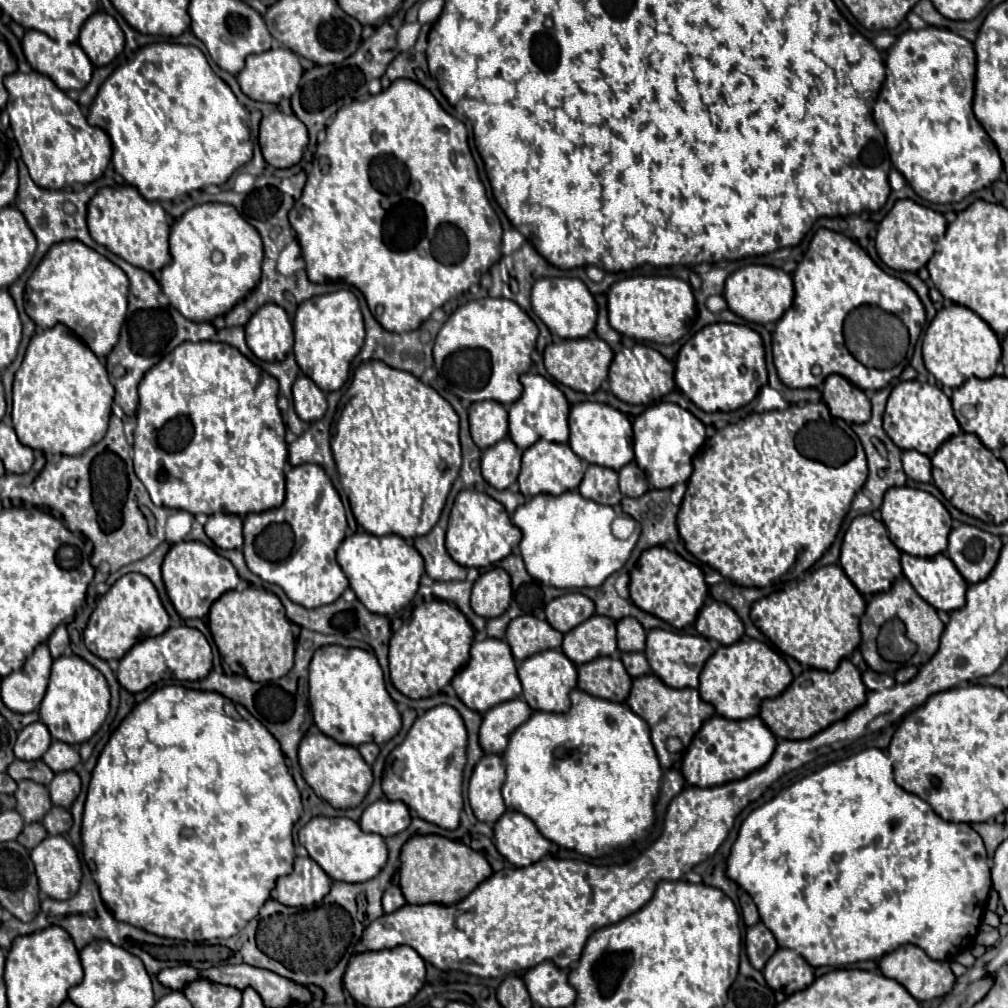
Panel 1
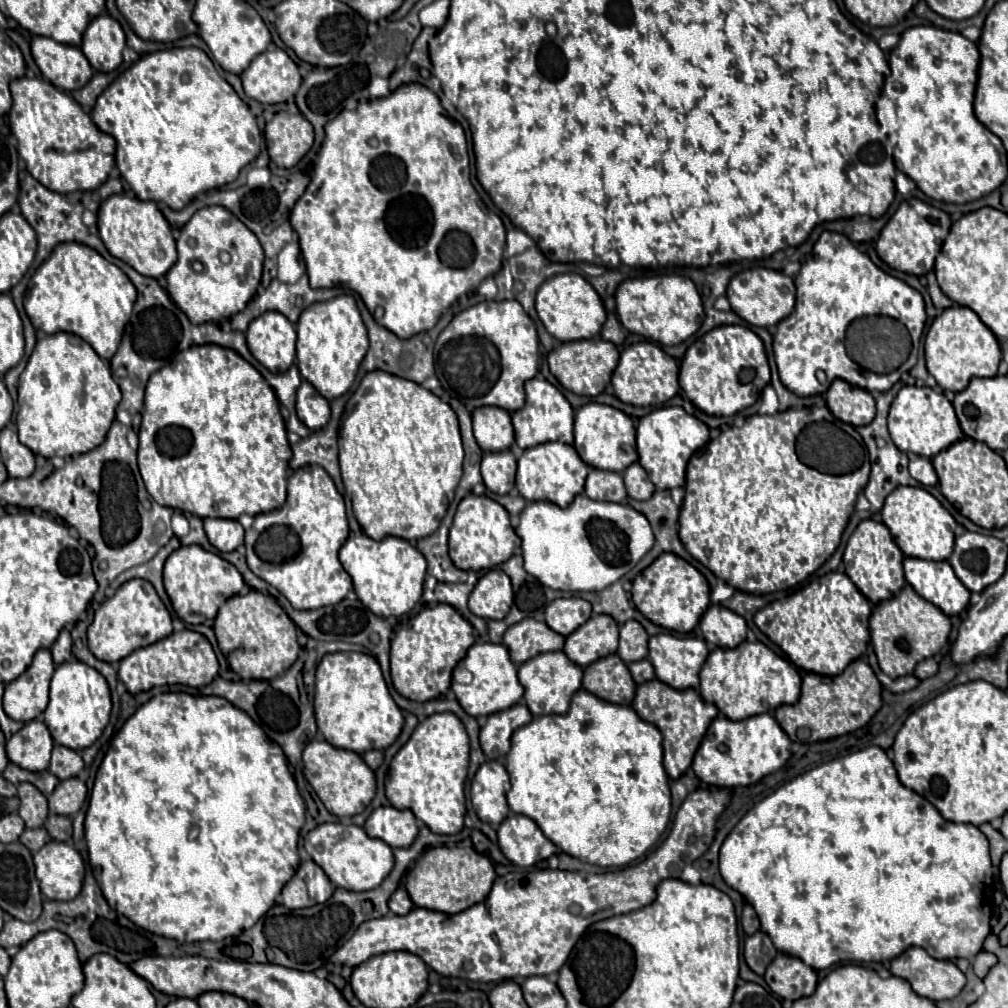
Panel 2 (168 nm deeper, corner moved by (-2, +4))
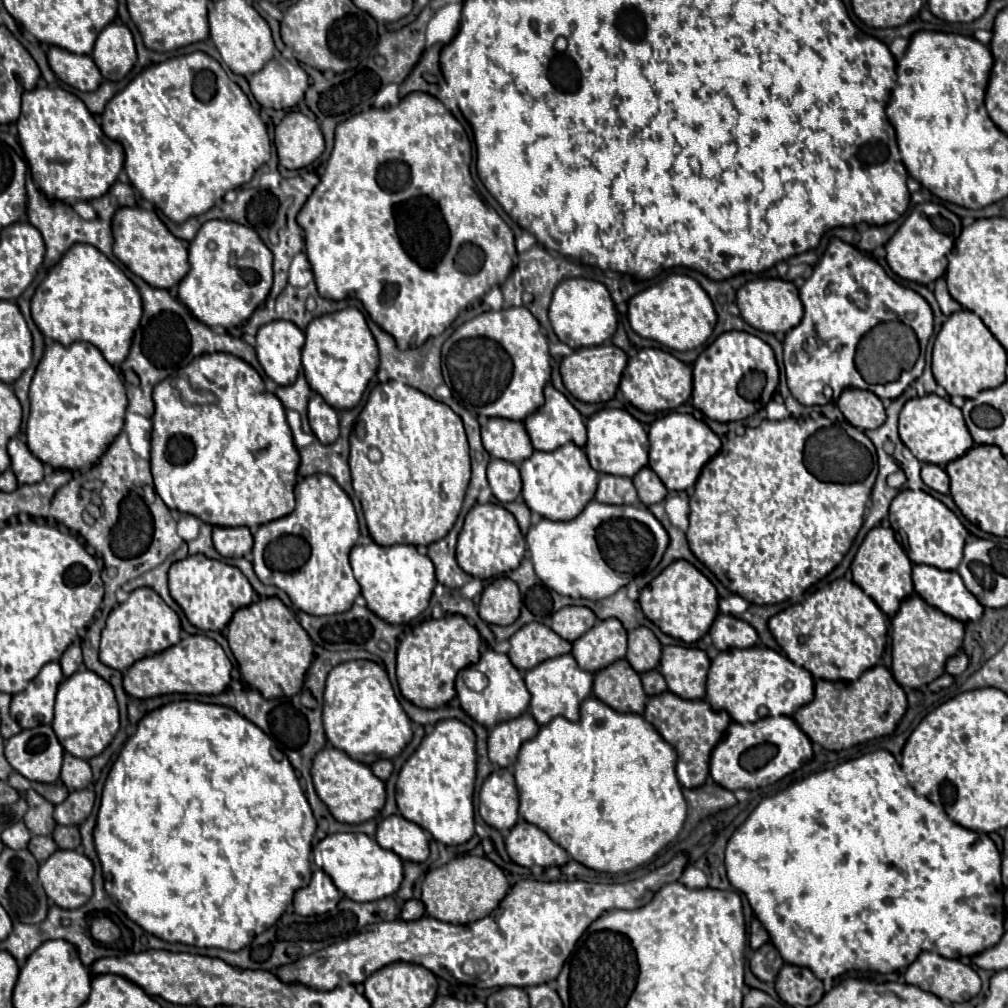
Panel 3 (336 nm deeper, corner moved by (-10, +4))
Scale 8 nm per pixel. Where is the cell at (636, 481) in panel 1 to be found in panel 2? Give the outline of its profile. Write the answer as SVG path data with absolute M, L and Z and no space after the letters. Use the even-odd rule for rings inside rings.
M638 462L630 464L622 472L622 478L624 478L624 484L626 484L628 496L634 498L634 500L648 500L654 494L654 490L656 490L656 486L646 476L646 470Z

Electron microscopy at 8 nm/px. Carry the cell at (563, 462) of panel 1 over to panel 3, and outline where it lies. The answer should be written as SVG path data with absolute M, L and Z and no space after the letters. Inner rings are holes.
M564 444L552 452L534 452L520 464L522 496L532 512L550 520L572 520L594 498L598 472L586 460L586 454L576 444Z

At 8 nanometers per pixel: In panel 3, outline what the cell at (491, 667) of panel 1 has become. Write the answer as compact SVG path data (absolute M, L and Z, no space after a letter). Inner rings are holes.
M486 650L480 656L480 660L474 664L474 668L480 670L488 678L488 686L482 692L474 692L464 684L462 686L456 684L456 692L458 692L458 698L460 698L462 710L466 714L470 714L478 724L482 724L486 728L492 728L494 724L504 722L504 720L512 720L512 718L516 718L516 716L520 716L520 714L524 714L528 710L530 692L528 692L528 688L524 684L524 678L518 672L518 668L510 662L510 658L506 654Z

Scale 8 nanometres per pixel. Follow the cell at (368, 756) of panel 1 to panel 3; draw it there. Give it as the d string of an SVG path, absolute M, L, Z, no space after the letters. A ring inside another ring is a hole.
M376 760L370 768L380 780L388 780L388 776L392 774L392 762L390 760Z

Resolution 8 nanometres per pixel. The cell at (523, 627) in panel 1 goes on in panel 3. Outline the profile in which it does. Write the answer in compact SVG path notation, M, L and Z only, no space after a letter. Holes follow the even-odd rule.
M534 622L534 624L524 624L510 638L508 658L518 670L526 672L536 664L548 658L568 654L570 650L572 650L572 644L568 640L560 638L552 628L540 622Z

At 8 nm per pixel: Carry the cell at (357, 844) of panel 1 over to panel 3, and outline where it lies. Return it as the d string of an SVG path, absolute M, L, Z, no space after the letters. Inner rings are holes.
M336 832L318 842L316 852L322 856L322 870L334 880L336 888L350 900L372 902L390 896L402 882L402 858L382 848L362 832Z

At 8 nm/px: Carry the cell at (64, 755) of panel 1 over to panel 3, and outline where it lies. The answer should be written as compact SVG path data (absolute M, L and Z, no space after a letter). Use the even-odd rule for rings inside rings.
M64 754L62 764L62 782L68 786L68 790L80 790L88 788L92 782L92 770L86 760L78 760L76 756Z

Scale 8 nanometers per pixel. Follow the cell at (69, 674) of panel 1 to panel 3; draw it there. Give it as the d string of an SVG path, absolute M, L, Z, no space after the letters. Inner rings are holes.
M78 670L72 676L64 678L56 694L56 714L52 728L66 752L76 758L98 756L118 732L118 702L112 686L92 670Z

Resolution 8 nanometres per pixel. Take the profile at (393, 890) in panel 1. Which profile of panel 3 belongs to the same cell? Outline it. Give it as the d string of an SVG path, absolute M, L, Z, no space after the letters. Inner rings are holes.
M410 898L410 900L404 902L400 918L402 918L402 920L416 920L416 918L420 918L420 916L424 916L424 914L426 914L424 904L422 904L420 900L416 900L416 898Z

